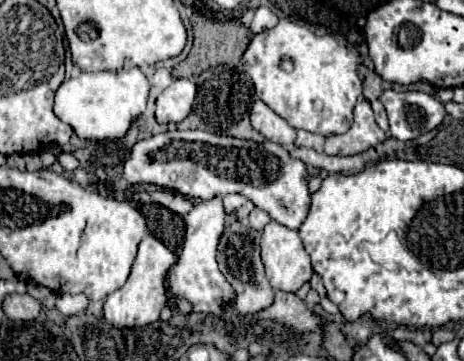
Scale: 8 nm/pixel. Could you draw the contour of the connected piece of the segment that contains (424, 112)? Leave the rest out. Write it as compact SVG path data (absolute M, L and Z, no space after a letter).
M384 90L380 102L390 120L390 134L402 142L434 130L446 116L444 106L424 92Z

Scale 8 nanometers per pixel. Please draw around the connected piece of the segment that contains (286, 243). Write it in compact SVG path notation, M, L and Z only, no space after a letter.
M274 220L262 234L262 262L274 290L296 292L312 276L312 264L298 232Z

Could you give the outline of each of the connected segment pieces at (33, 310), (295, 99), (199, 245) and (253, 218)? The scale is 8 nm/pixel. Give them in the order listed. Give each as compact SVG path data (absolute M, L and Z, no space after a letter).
M10 294L4 300L4 312L10 320L36 320L42 304L28 294Z
M296 16L281 18L276 28L252 38L242 56L242 66L252 78L256 96L292 128L334 136L350 128L354 104L362 94L362 82L356 74L356 54L341 46L330 32L320 35L320 31L320 26Z
M212 198L206 202L198 202L194 210L184 218L186 222L186 234L184 234L184 246L178 254L176 264L168 272L168 290L174 298L184 298L192 304L194 312L212 314L216 318L222 318L222 310L228 304L234 304L234 288L230 282L226 282L226 276L218 268L216 252L218 242L224 232L224 208L222 198Z
M254 208L252 210L252 214L250 214L250 228L262 230L268 222L270 222L270 216L264 210L260 210L260 208Z

